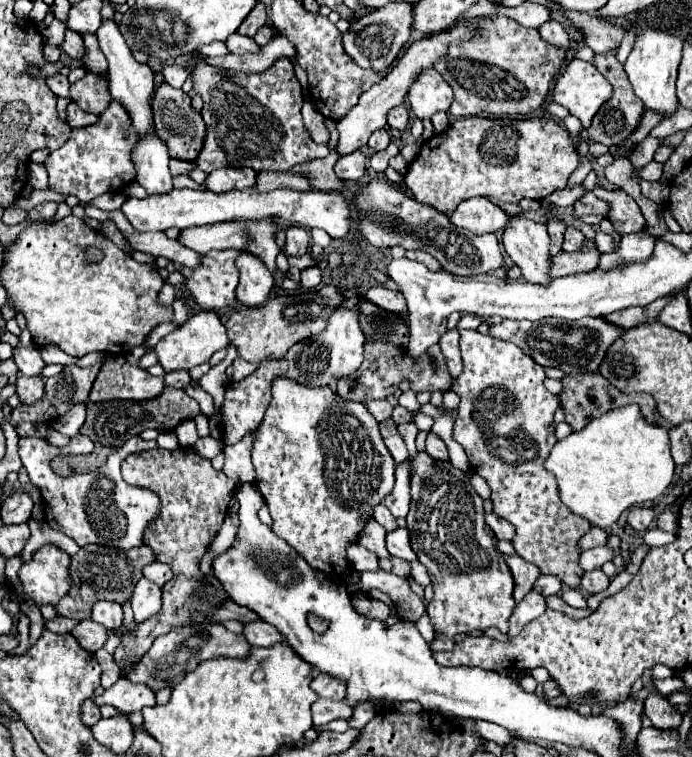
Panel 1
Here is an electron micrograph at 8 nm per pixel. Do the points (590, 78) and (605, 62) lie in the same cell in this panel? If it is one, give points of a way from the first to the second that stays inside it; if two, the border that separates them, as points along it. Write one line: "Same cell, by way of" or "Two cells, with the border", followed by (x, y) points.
Two cells, with the border (613, 95), (613, 86), (609, 83), (609, 81), (607, 81), (606, 77), (603, 77), (602, 73), (599, 73), (599, 70), (591, 62)

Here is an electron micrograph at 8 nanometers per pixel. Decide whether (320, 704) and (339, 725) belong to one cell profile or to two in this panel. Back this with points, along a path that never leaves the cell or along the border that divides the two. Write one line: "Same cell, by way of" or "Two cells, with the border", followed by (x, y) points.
Two cells, with the border (315, 727), (327, 725), (328, 723), (331, 723), (332, 721), (337, 719), (344, 719), (345, 721), (348, 721)

